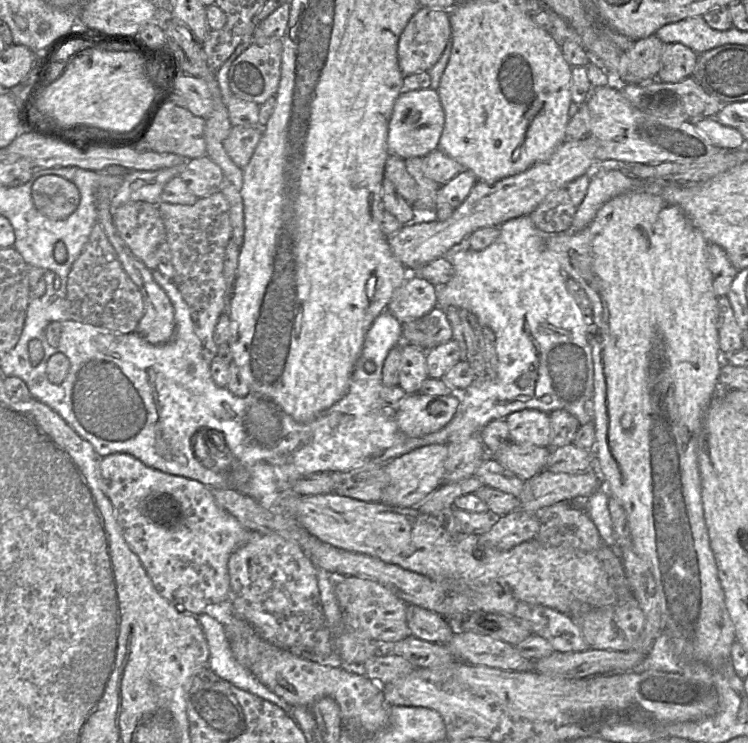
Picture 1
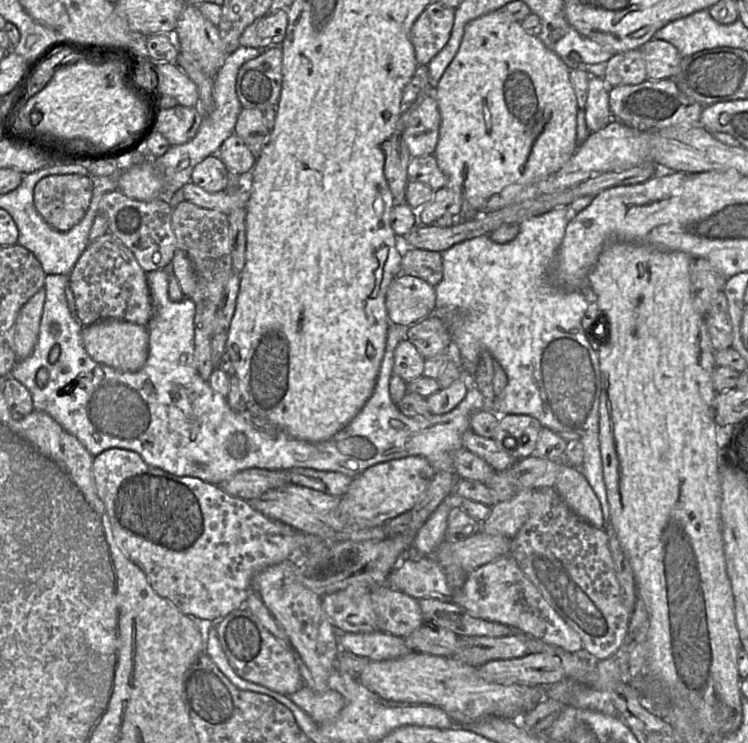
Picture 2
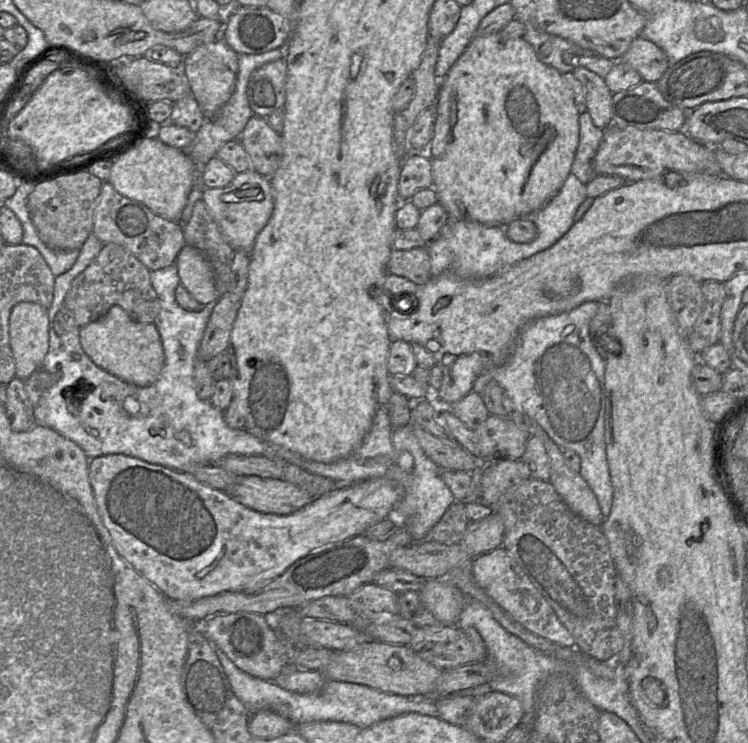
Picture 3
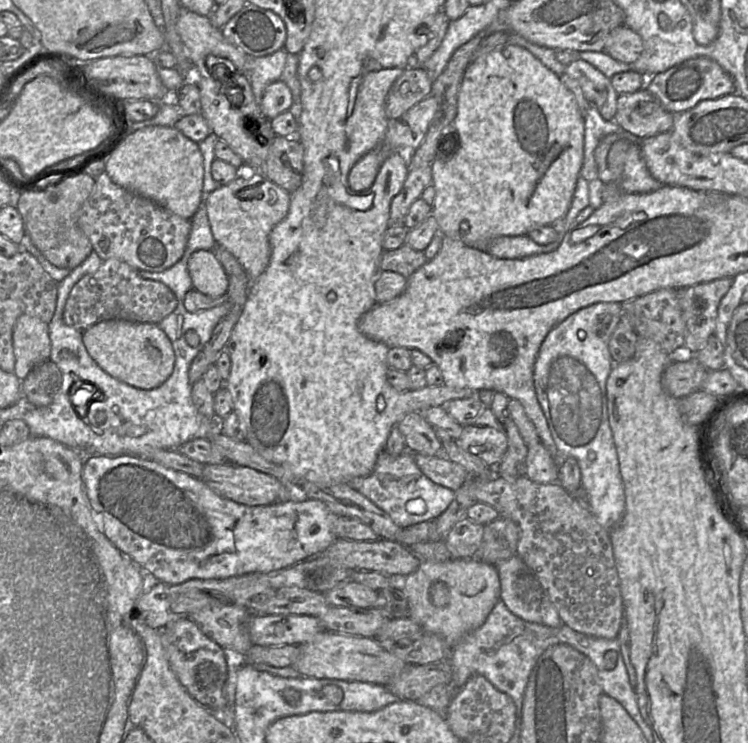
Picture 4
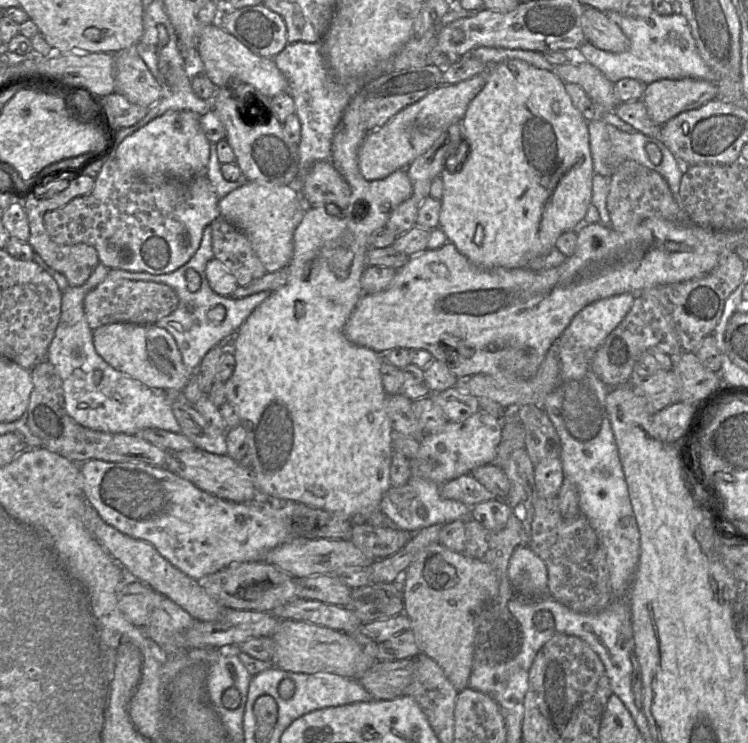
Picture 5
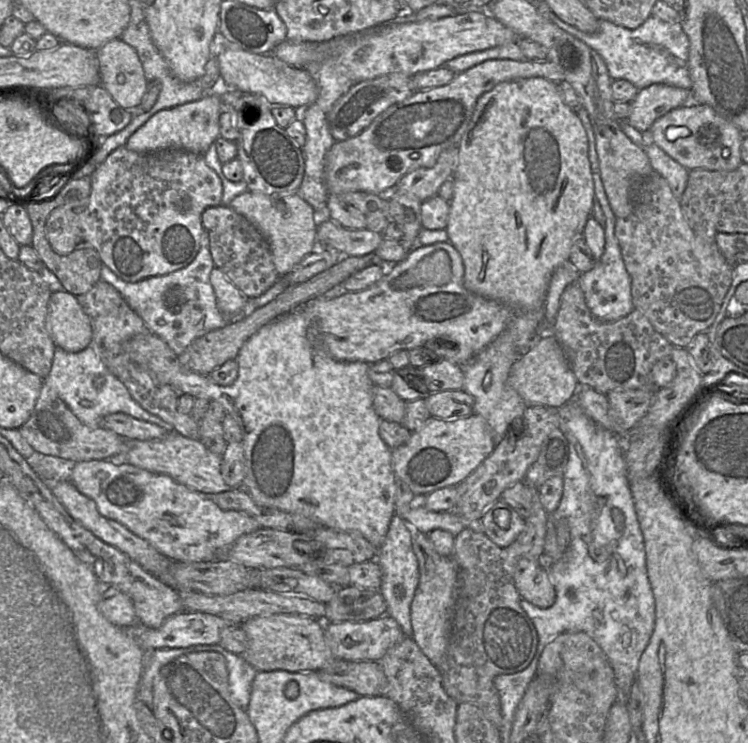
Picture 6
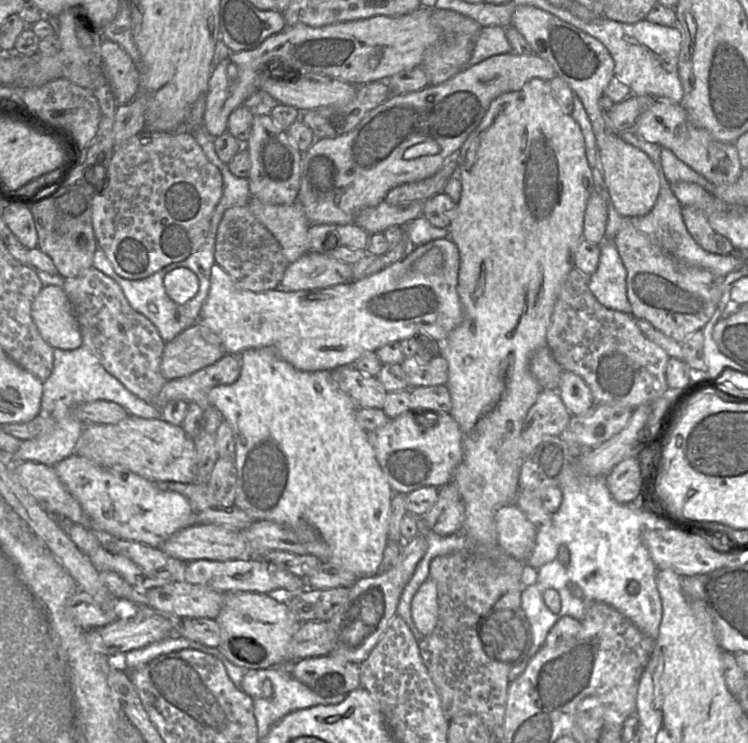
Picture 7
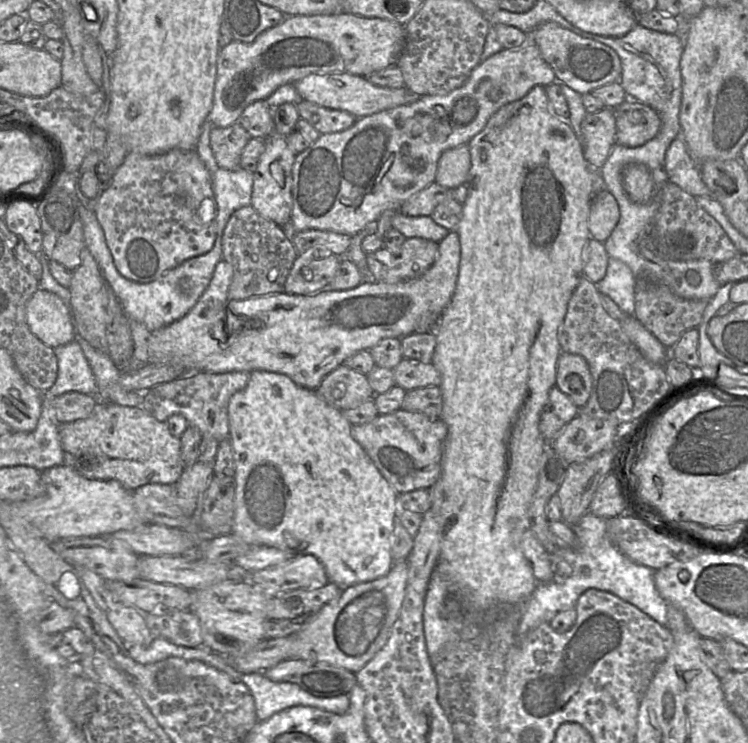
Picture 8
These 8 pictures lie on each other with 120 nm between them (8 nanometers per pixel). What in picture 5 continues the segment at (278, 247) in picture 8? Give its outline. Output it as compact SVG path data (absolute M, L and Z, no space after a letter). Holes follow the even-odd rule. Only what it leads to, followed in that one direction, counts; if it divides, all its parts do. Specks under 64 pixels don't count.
M222 217L213 220L210 227L214 257L234 275L239 286L245 286L267 274L241 230Z

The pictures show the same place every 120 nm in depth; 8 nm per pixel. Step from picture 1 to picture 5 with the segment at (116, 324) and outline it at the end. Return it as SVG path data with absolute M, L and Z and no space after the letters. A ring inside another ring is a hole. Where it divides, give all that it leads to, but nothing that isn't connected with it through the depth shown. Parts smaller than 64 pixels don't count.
M108 276L88 292L83 307L91 330L112 324L155 324L178 306L178 296L168 285L143 280L113 279Z

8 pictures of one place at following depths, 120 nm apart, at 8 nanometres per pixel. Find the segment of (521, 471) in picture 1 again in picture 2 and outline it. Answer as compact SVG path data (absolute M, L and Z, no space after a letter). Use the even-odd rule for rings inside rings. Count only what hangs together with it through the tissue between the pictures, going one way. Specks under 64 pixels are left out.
M471 428L463 433L462 444L464 448L483 458L495 471L504 471L518 461L501 449L493 438L479 436Z

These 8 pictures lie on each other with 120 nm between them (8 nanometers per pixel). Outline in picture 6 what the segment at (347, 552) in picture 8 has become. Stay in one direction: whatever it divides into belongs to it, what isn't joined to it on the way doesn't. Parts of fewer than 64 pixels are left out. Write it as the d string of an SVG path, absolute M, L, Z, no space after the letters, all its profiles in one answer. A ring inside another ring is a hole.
M297 306L287 314L261 327L243 344L236 358L238 376L235 382L229 386L221 386L214 382L209 375L201 375L186 369L180 363L178 355L163 339L153 332L134 336L123 344L123 350L133 362L148 371L159 383L169 385L179 393L190 394L194 398L206 398L209 401L217 401L223 406L226 414L231 415L236 420L243 435L241 443L245 456L245 476L242 488L248 492L255 503L288 513L301 514L314 520L320 527L358 532L379 550L386 538L390 521L395 512L396 476L392 467L391 449L379 435L381 419L373 407L372 387L374 383L368 376L369 364L361 361L347 362L337 360L321 348L315 346L314 343L317 343L317 329L314 320L301 306Z

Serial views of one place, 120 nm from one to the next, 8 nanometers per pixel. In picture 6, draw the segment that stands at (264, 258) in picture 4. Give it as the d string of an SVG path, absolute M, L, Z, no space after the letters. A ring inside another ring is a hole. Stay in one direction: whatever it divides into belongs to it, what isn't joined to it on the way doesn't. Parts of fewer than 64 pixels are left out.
M248 190L236 196L229 206L251 222L265 237L279 277L290 272L297 263L317 248L319 216L299 193L271 197Z

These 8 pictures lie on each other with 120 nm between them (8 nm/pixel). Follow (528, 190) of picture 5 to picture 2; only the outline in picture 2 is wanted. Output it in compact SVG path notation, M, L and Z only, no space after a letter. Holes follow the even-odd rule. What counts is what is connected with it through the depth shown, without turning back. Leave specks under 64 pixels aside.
M496 10L470 21L464 29L463 38L454 59L445 70L434 89L434 96L440 112L441 122L439 138L434 155L440 170L447 178L447 185L463 200L463 214L469 219L471 214L484 208L487 200L499 194L504 188L513 185L531 185L546 179L561 169L577 149L577 105L575 91L570 76L570 69L553 51L545 47L537 37L528 34L521 23L509 18L505 12Z

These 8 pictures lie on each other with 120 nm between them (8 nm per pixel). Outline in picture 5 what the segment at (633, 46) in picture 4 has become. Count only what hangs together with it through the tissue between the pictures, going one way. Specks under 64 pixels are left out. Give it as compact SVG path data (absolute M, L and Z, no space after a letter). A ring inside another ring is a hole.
M584 7L581 27L587 41L598 49L623 53L630 47L630 40L620 27L596 8Z

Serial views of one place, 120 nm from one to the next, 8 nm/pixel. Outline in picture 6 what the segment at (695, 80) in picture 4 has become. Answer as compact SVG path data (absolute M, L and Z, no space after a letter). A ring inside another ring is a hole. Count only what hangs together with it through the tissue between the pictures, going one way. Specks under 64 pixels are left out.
M652 84L638 91L629 103L626 122L641 132L648 132L652 124L669 111L691 102L691 92L668 84Z

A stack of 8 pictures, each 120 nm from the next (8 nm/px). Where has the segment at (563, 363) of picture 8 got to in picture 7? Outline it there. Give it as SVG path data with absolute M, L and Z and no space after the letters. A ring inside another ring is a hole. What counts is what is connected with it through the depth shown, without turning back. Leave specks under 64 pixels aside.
M563 370L558 393L572 416L587 414L595 407L591 389L573 372Z

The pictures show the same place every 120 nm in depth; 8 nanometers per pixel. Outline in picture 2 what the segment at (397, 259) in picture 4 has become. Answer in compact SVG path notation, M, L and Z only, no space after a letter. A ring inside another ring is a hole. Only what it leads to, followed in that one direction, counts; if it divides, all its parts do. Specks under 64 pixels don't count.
M403 247L401 268L403 274L421 278L433 287L443 277L442 256L436 251Z

